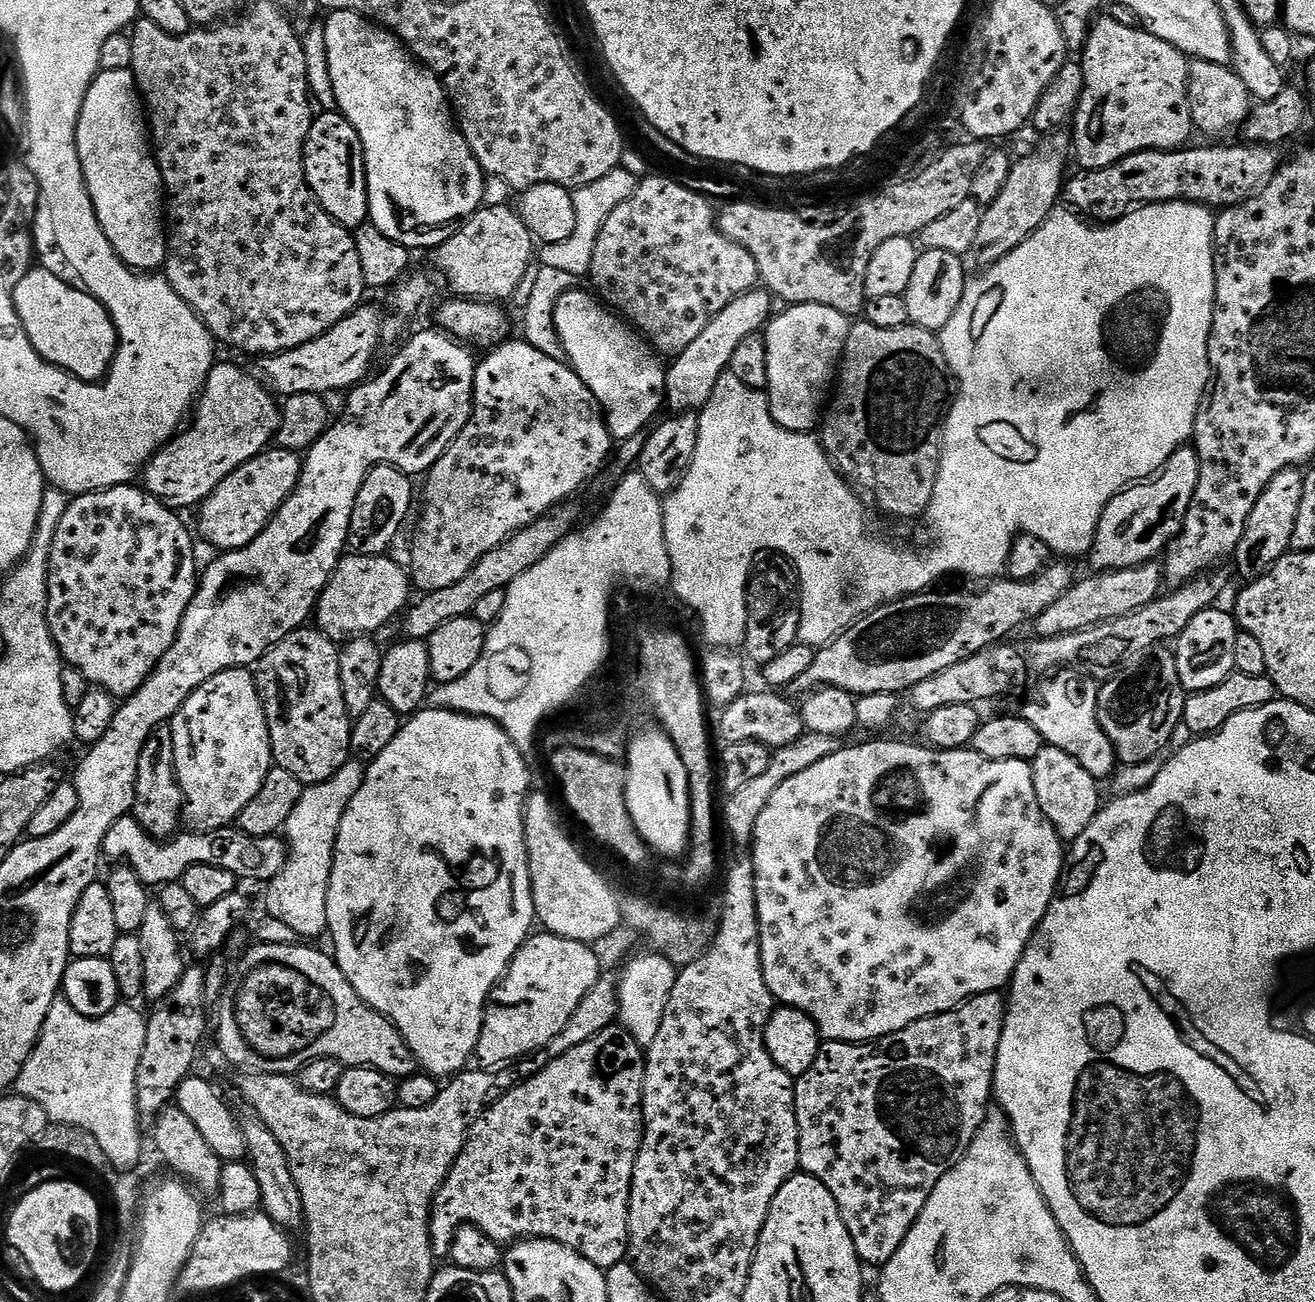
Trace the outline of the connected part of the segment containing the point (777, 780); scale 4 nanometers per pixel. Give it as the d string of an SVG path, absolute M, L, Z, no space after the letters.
M805 731L796 742L790 742L790 746L782 746L775 749L770 758L770 766L766 766L766 771L751 782L743 784L742 787L733 792L727 793L724 808L722 804L722 824L728 827L728 832L732 835L732 840L736 844L751 845L754 826L758 826L758 817L762 810L766 810L766 802L774 795L774 790L786 782L786 778L794 778L794 774L799 774L801 770L806 770L809 766L815 766L817 762L822 762L822 758L830 758L842 747L841 741L830 734L814 734Z

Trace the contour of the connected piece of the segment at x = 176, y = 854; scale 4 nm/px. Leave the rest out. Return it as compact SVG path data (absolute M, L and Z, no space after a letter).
M129 814L118 818L118 822L110 826L110 834L106 834L104 839L103 855L107 859L109 856L110 859L116 860L112 862L123 862L127 867L133 868L140 881L149 886L183 881L190 866L219 866L221 870L230 870L230 874L234 874L237 881L267 882L273 880L278 870L282 870L282 866L288 861L288 846L279 835L246 834L239 826L209 832L184 830L175 838L157 838L148 835L135 816Z

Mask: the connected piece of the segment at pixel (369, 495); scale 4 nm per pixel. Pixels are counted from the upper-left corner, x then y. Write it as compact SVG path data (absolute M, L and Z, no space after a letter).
M379 464L366 474L366 482L362 482L362 490L358 490L358 502L354 502L354 514L350 514L350 530L348 531L348 548L358 556L383 556L388 547L396 540L400 527L408 520L408 511L412 508L412 484L409 473L398 470L393 464Z

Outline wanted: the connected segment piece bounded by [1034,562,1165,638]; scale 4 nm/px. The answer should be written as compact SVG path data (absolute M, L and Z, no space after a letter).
M1159 563L1140 564L1137 568L1120 568L1117 572L1096 572L1091 574L1085 580L1077 579L1073 583L1070 590L1066 590L1066 594L1062 594L1062 598L1058 598L1058 602L1050 602L1050 606L1046 606L1046 610L1042 610L1042 614L1037 616L1034 621L1037 637L1047 638L1049 636L1067 636L1079 634L1088 628L1098 626L1107 620L1113 620L1119 616L1130 614L1134 610L1138 610L1142 606L1146 606L1150 602L1154 602L1156 597L1161 595L1162 587L1165 583L1164 574Z

